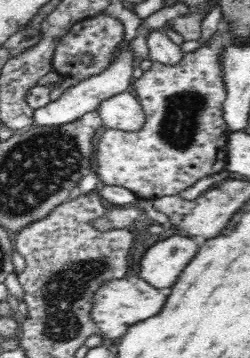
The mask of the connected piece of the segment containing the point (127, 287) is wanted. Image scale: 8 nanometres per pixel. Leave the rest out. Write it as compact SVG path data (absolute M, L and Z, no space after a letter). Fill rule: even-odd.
M139 276L124 277L122 279L112 279L106 281L94 295L94 307L92 307L92 318L100 328L100 335L107 340L118 341L122 338L127 329L135 323L154 317L162 311L166 299L168 299L169 289L159 290L150 285Z

